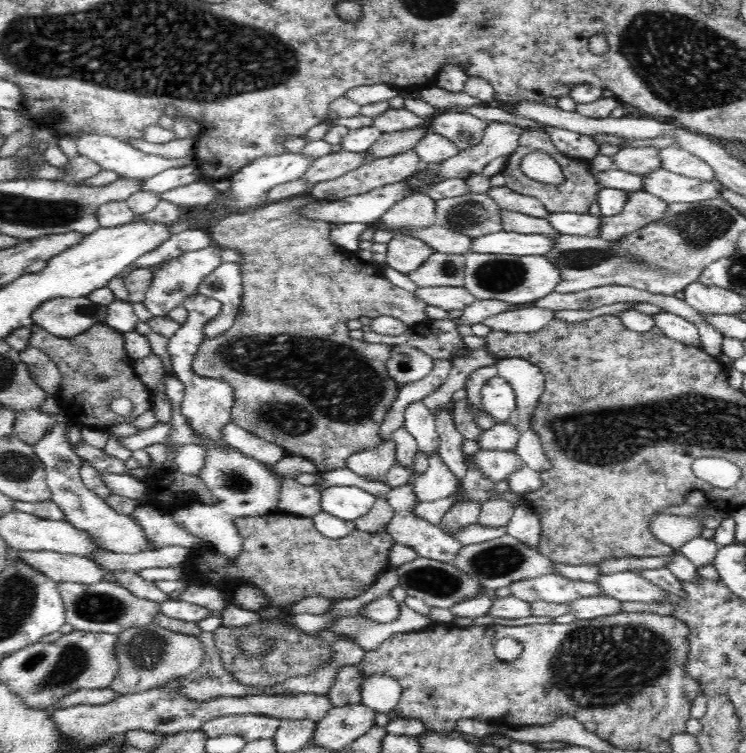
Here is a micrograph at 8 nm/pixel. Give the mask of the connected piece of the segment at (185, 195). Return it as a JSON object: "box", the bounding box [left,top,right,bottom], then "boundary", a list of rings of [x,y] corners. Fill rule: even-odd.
{"box":[160,180,220,208],"boundary":[[[200,180],[162,192],[160,197],[182,208],[188,208],[192,206],[208,206],[208,204],[215,202],[219,194],[220,191],[214,189],[210,183]]]}

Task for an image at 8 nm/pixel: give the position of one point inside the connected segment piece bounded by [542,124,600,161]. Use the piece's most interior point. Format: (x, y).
(575, 145)

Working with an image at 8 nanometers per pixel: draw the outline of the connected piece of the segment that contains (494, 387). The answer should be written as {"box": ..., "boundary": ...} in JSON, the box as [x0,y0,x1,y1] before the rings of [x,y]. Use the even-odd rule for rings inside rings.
{"box":[481,375,517,422],"boundary":[[[498,375],[490,380],[481,388],[482,406],[493,419],[497,422],[508,422],[512,412],[517,408],[516,394],[507,380]]]}

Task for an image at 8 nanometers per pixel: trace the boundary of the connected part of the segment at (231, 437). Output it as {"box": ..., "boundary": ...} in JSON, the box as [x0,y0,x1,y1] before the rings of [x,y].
{"box":[222,422,286,465],"boundary":[[[228,422],[226,426],[222,426],[222,439],[248,457],[268,465],[276,464],[286,455],[281,446],[236,426],[234,422]]]}

